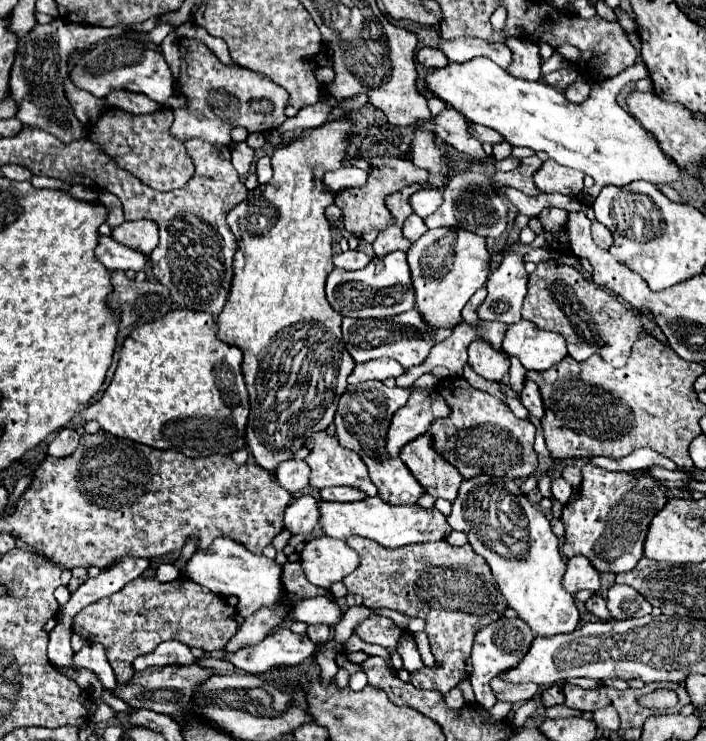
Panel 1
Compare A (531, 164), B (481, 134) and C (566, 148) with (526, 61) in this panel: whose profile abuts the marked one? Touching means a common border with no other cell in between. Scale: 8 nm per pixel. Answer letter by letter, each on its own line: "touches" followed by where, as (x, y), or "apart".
A: apart
B: apart
C: touches (521, 77)

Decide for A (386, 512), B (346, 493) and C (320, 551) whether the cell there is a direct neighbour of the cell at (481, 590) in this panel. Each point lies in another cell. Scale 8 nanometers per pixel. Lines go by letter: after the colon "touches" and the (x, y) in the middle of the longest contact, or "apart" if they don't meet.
A: touches (389, 547)
B: apart
C: touches (358, 557)

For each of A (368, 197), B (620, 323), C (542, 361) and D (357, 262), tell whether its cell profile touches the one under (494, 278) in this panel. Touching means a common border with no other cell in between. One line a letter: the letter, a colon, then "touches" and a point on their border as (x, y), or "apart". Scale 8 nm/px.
A: apart
B: touches (524, 296)
C: touches (514, 322)
D: apart

